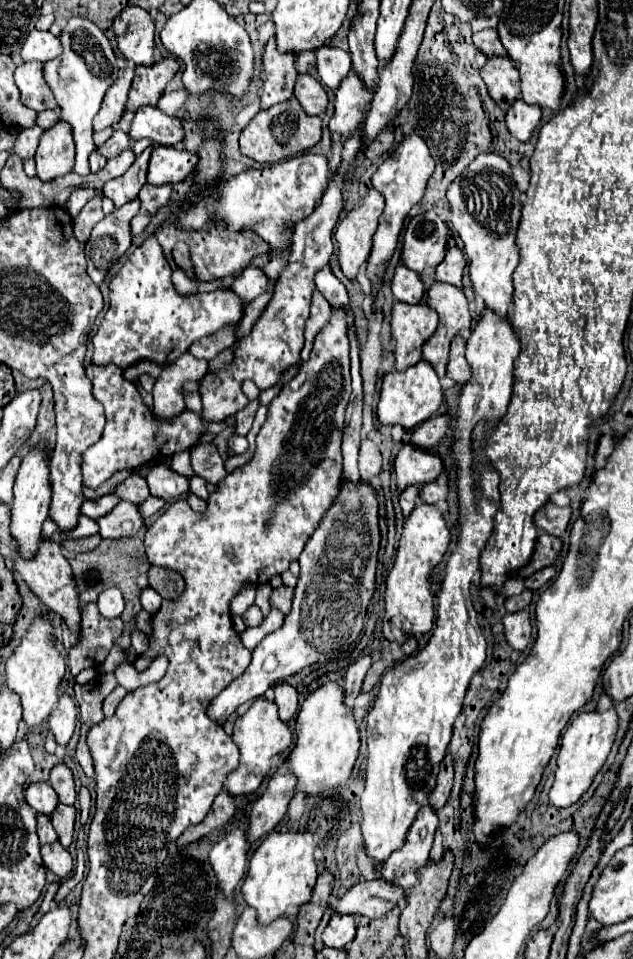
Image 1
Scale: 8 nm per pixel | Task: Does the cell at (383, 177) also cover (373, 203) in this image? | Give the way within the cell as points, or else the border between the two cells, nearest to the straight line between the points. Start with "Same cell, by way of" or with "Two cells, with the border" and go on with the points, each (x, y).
Two cells, with the border (368, 261), (369, 253), (372, 251), (373, 237), (378, 227), (378, 220), (385, 208), (384, 197), (373, 187)

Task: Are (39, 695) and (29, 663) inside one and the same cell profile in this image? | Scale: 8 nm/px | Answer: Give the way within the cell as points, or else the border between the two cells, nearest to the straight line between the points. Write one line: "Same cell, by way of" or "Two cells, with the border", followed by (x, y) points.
Same cell, by way of (31, 686)

